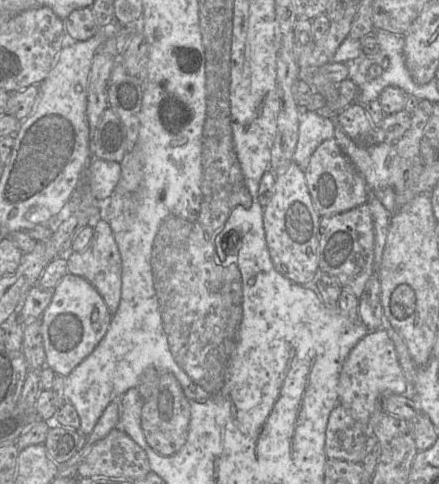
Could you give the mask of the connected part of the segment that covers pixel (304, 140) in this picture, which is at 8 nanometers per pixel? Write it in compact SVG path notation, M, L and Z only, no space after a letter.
M299 108L298 121L298 141L293 161L304 171L316 148L327 139L335 139L335 120L319 116L315 111L300 111Z

